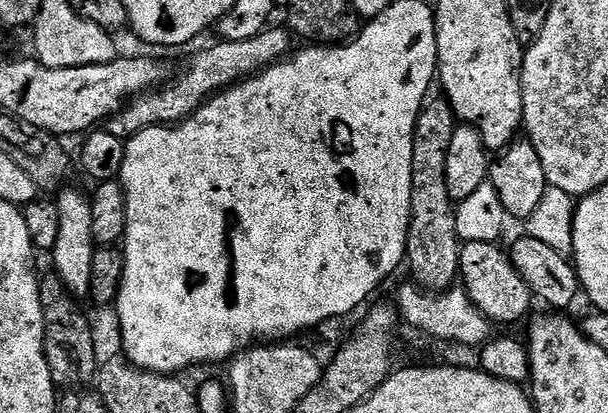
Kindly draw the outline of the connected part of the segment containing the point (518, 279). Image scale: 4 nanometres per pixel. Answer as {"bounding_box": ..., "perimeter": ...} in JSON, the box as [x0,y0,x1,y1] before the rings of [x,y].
{"bounding_box":[459,242,535,325],"perimeter":[[[491,242],[462,243],[459,280],[473,305],[494,325],[524,321],[530,315],[529,307],[535,304],[532,290],[510,262],[508,251]]]}

